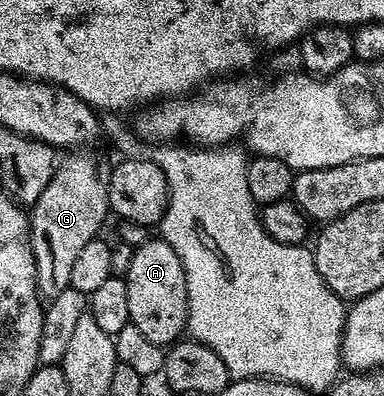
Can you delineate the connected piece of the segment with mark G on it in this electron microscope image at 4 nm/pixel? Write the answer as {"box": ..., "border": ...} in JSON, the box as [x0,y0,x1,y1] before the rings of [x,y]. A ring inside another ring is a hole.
{"box":[29,151,110,299],"border":[[[73,151],[58,164],[51,183],[43,195],[31,206],[29,234],[31,251],[35,255],[37,292],[42,298],[52,299],[59,291],[69,288],[71,267],[81,248],[98,240],[105,216],[110,216],[109,170],[110,162],[101,161],[97,151]]]}

